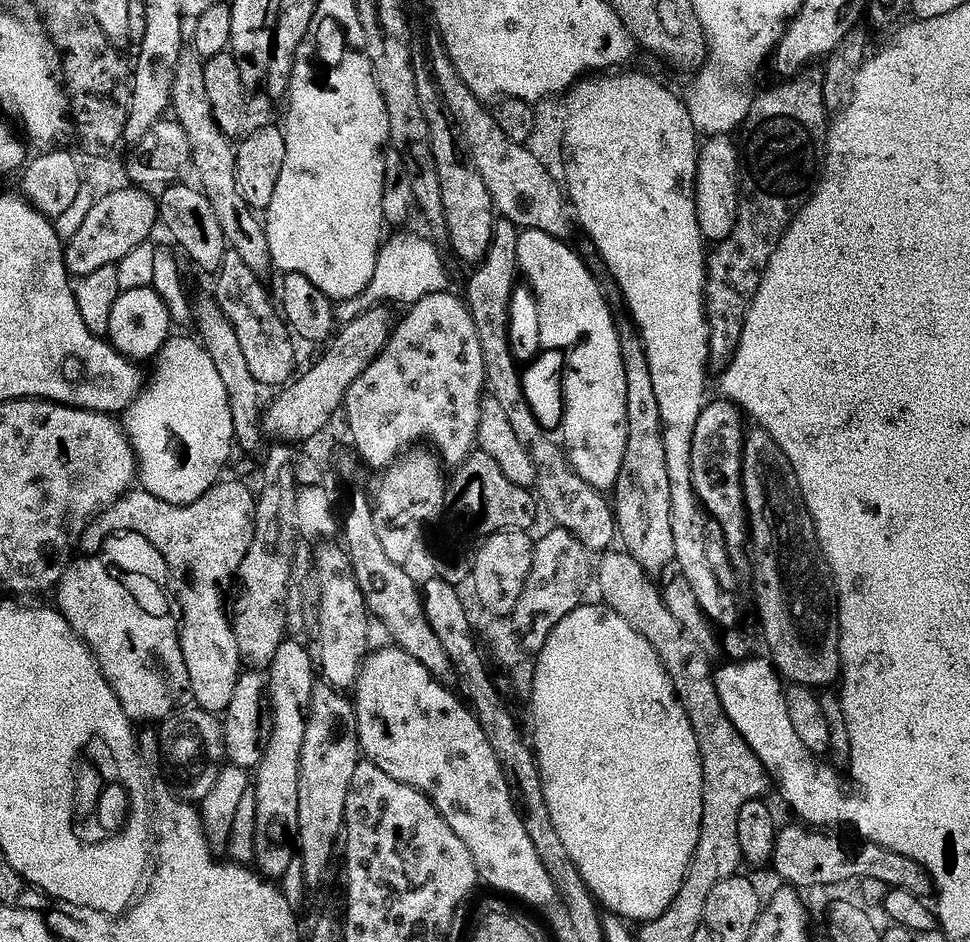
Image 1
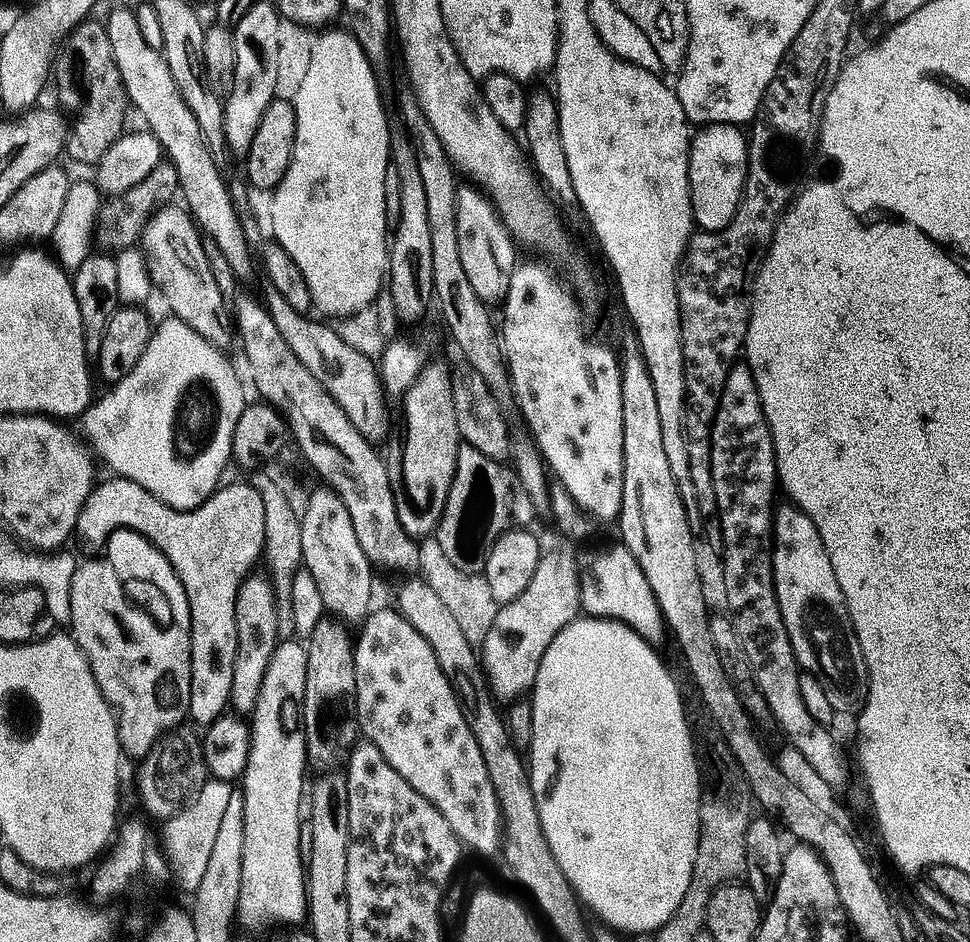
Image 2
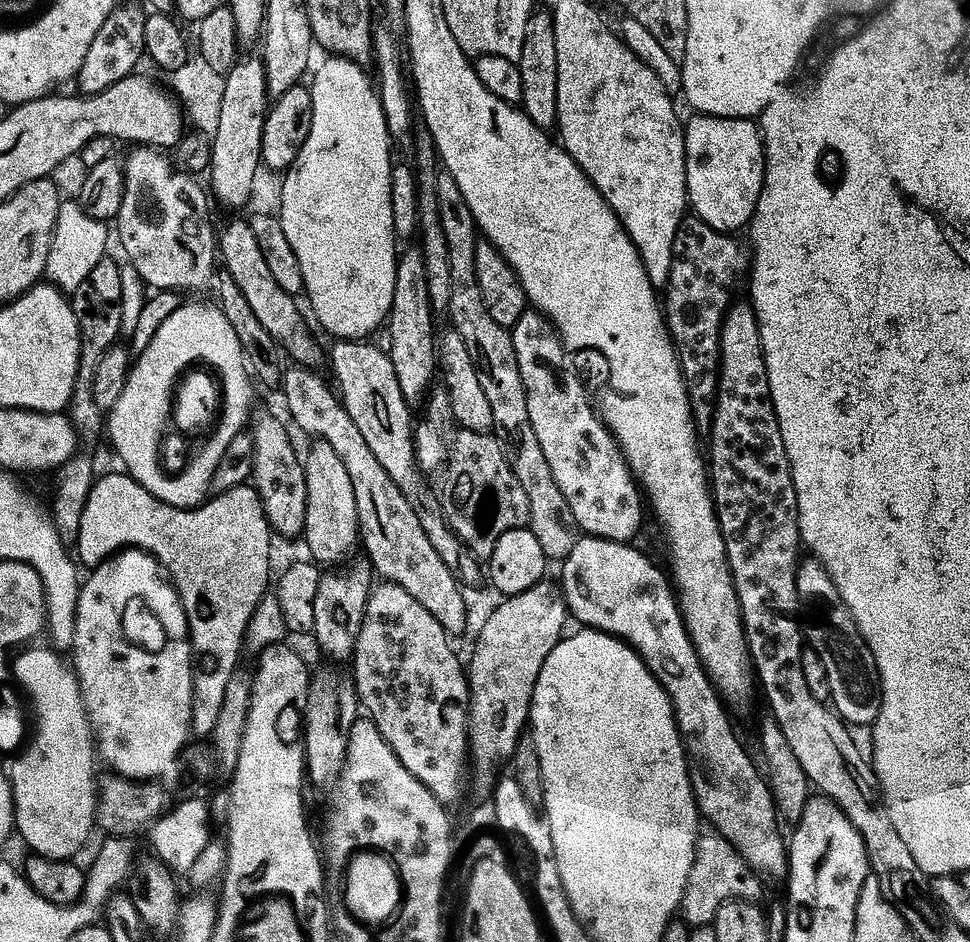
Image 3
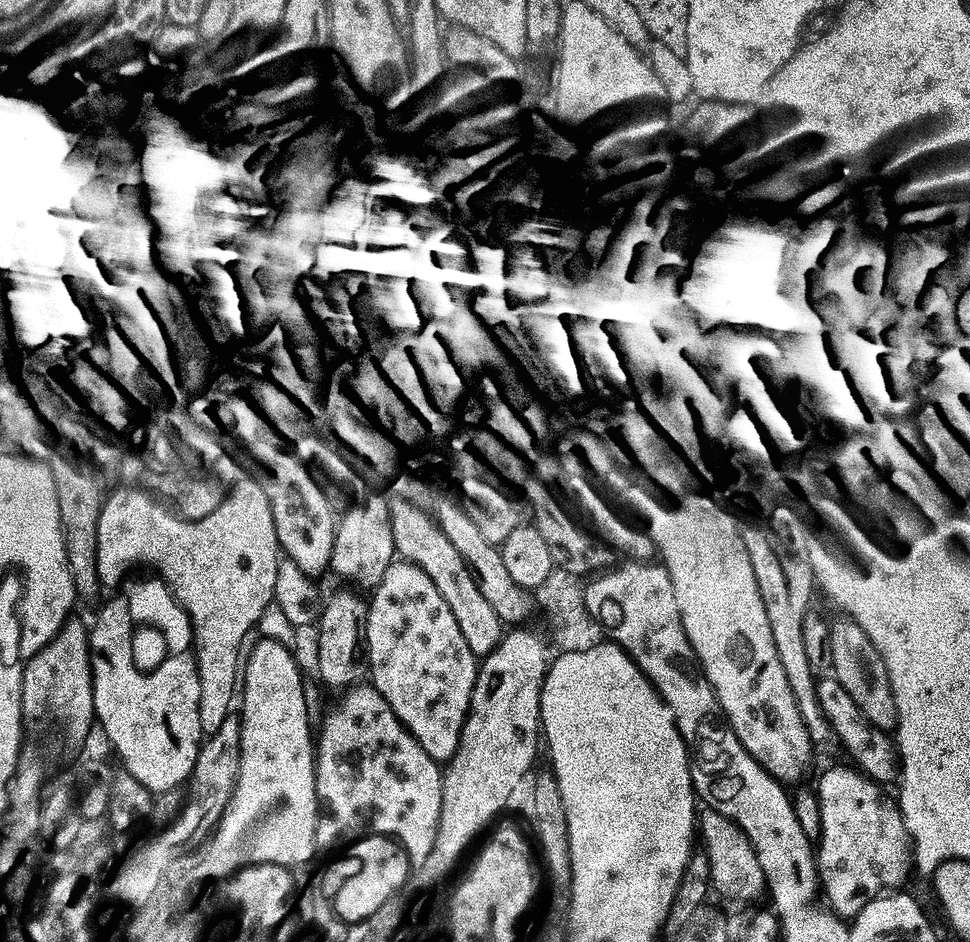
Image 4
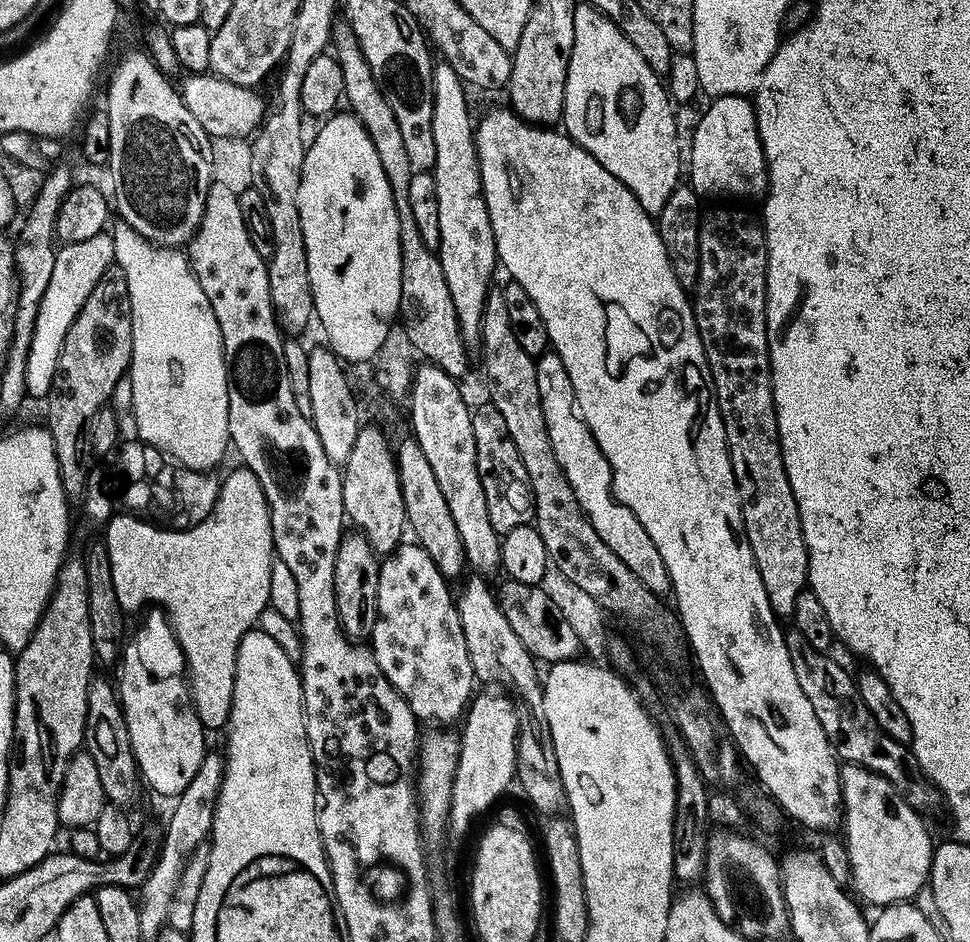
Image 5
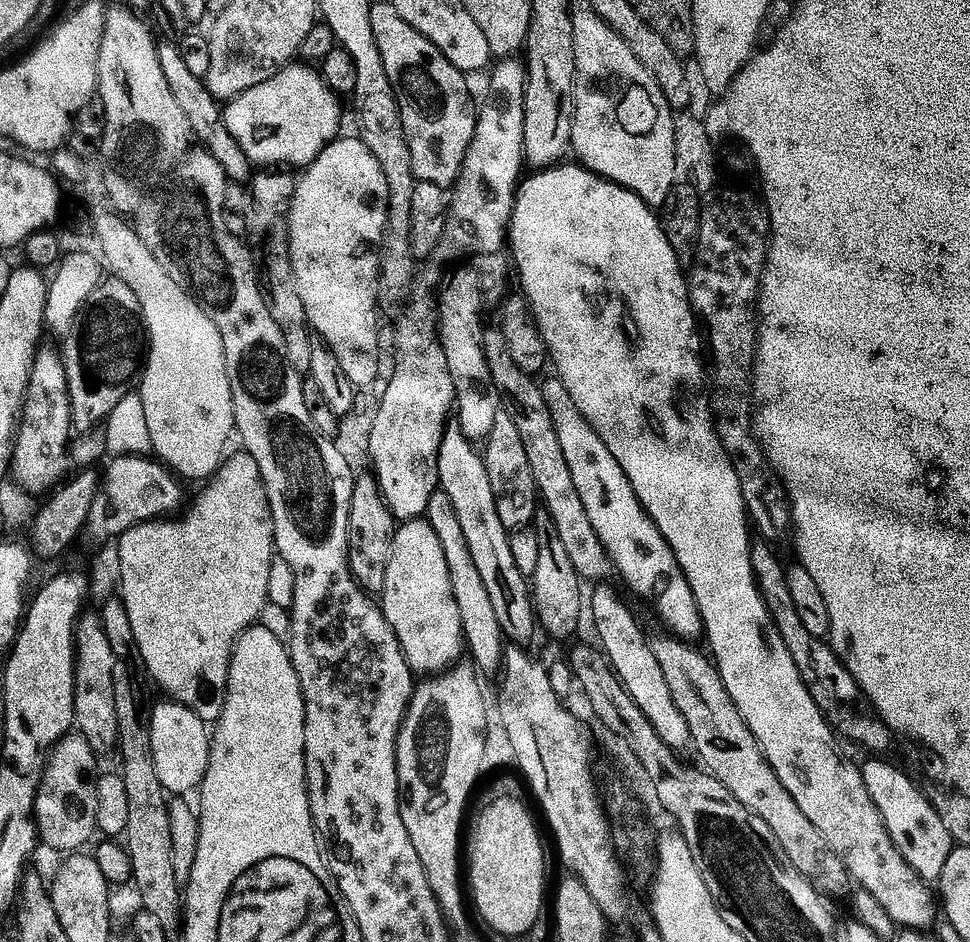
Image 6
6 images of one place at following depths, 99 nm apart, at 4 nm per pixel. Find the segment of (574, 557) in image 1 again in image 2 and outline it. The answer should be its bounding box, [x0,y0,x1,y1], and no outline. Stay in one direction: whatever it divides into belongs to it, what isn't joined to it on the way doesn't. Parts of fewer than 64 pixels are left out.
[482,551,582,701]

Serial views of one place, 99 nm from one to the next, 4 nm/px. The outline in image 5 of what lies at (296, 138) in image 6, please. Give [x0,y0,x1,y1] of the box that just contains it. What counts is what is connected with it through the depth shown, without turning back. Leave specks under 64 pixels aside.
[182,74,266,139]

